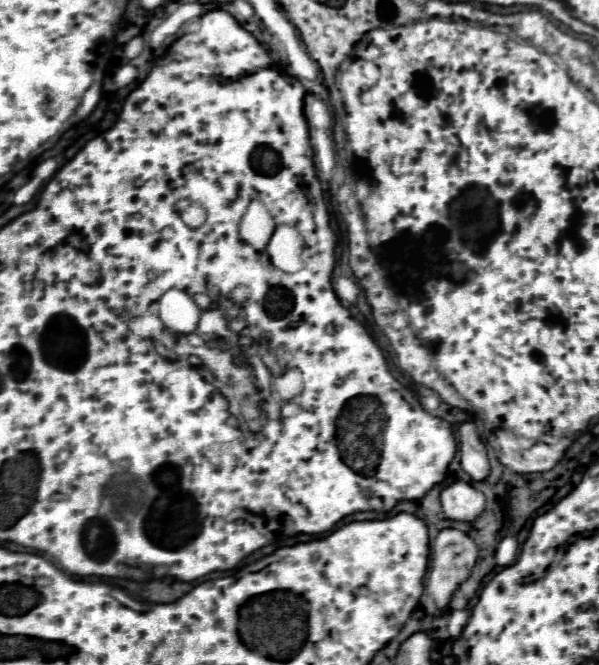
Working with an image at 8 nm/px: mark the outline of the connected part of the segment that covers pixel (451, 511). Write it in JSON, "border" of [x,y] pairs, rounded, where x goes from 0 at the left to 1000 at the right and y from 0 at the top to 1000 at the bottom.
{"border":[[[771,722],[741,734],[735,752],[741,776],[765,785],[791,785],[808,767],[808,743]]]}

